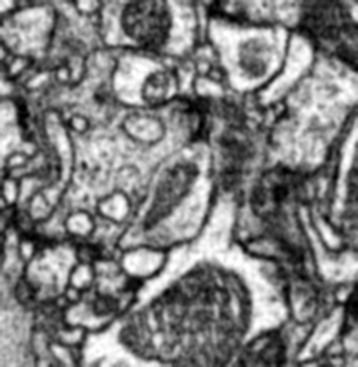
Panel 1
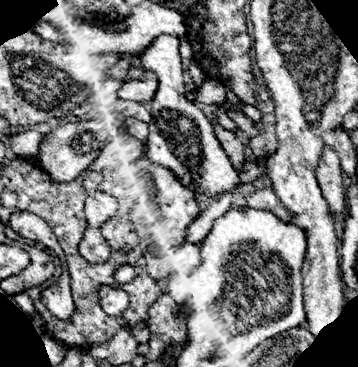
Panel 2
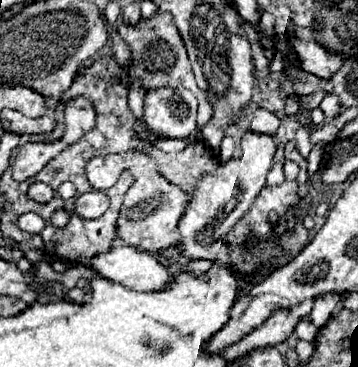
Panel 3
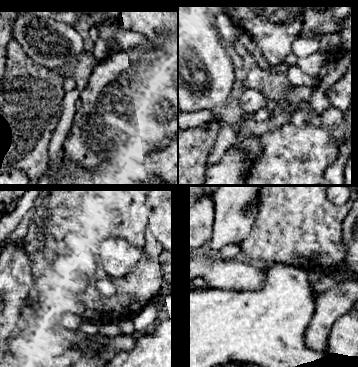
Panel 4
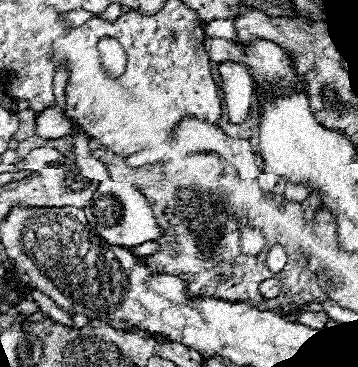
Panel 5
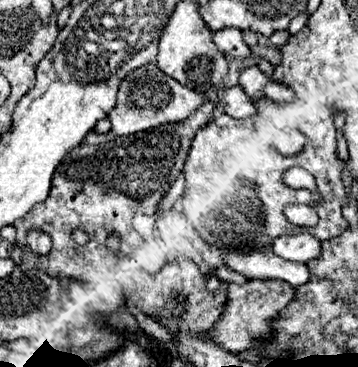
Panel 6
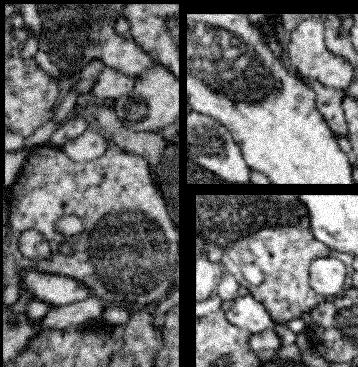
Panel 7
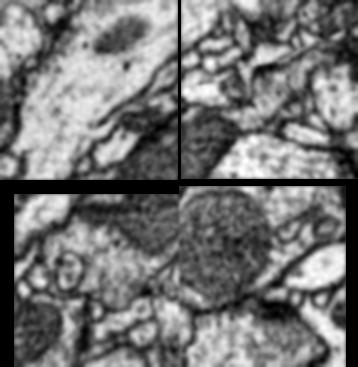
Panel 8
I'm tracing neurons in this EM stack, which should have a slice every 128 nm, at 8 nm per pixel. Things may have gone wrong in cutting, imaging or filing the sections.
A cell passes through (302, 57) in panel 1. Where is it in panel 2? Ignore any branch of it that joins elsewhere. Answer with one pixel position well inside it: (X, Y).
(181, 136)

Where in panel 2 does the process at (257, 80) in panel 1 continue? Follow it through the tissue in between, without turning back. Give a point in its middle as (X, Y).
(132, 36)

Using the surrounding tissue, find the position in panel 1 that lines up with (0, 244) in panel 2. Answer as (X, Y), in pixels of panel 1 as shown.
(25, 123)

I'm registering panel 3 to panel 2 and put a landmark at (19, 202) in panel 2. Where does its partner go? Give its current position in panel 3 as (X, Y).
(95, 84)

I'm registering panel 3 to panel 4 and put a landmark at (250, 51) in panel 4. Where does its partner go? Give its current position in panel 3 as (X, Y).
(287, 79)

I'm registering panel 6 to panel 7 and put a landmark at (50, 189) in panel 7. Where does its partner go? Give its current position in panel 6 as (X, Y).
(302, 138)

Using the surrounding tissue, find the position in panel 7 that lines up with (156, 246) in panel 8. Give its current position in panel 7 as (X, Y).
(223, 252)

